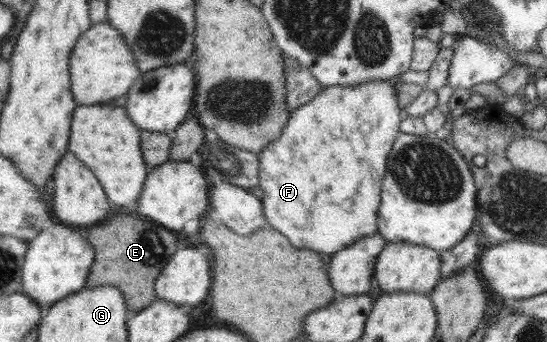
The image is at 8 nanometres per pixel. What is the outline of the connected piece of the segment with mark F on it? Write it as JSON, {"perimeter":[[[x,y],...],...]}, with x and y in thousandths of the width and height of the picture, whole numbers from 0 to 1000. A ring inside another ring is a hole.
{"perimeter":[[[676,234],[653,251],[594,251],[572,295],[532,322],[514,398],[470,450],[472,541],[481,570],[475,588],[494,667],[521,684],[543,725],[605,743],[691,678],[697,532],[735,348],[724,263],[706,234]]]}

